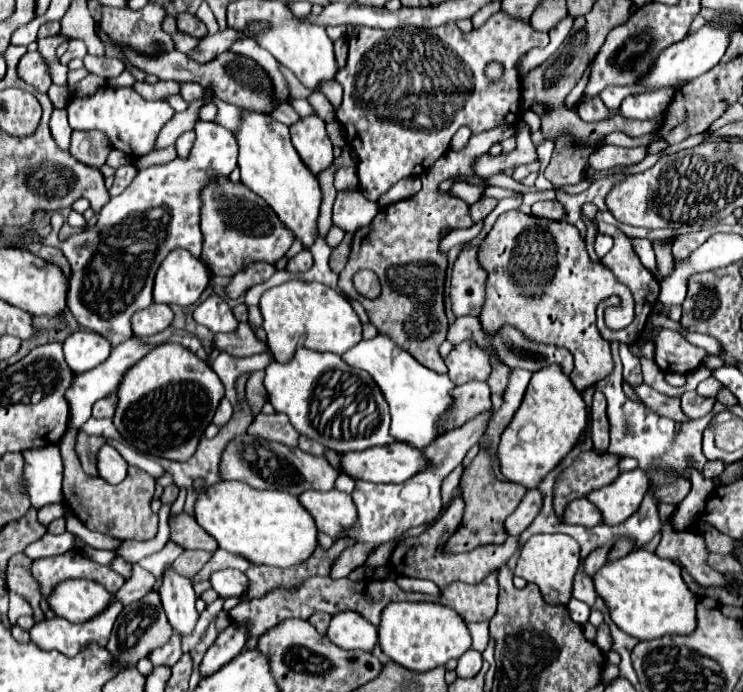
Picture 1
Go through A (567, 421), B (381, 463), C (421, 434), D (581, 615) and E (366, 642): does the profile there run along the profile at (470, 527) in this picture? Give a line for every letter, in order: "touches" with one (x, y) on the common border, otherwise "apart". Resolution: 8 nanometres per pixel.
A: touches (517, 483)
B: apart
C: apart
D: apart
E: apart

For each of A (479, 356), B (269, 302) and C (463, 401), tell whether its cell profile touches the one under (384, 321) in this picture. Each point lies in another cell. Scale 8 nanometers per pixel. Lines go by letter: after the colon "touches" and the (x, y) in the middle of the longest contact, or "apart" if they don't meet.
A: touches (446, 366)
B: touches (341, 292)
C: apart

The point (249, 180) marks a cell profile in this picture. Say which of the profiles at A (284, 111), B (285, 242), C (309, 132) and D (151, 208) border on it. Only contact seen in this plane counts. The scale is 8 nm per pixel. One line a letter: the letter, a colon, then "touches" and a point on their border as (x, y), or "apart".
A: touches (279, 121)
B: touches (270, 207)
C: touches (299, 155)
D: touches (237, 147)

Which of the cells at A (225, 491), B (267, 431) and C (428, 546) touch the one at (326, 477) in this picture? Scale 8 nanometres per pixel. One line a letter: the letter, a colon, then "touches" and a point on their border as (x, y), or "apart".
A: touches (258, 488)
B: touches (271, 440)
C: apart

